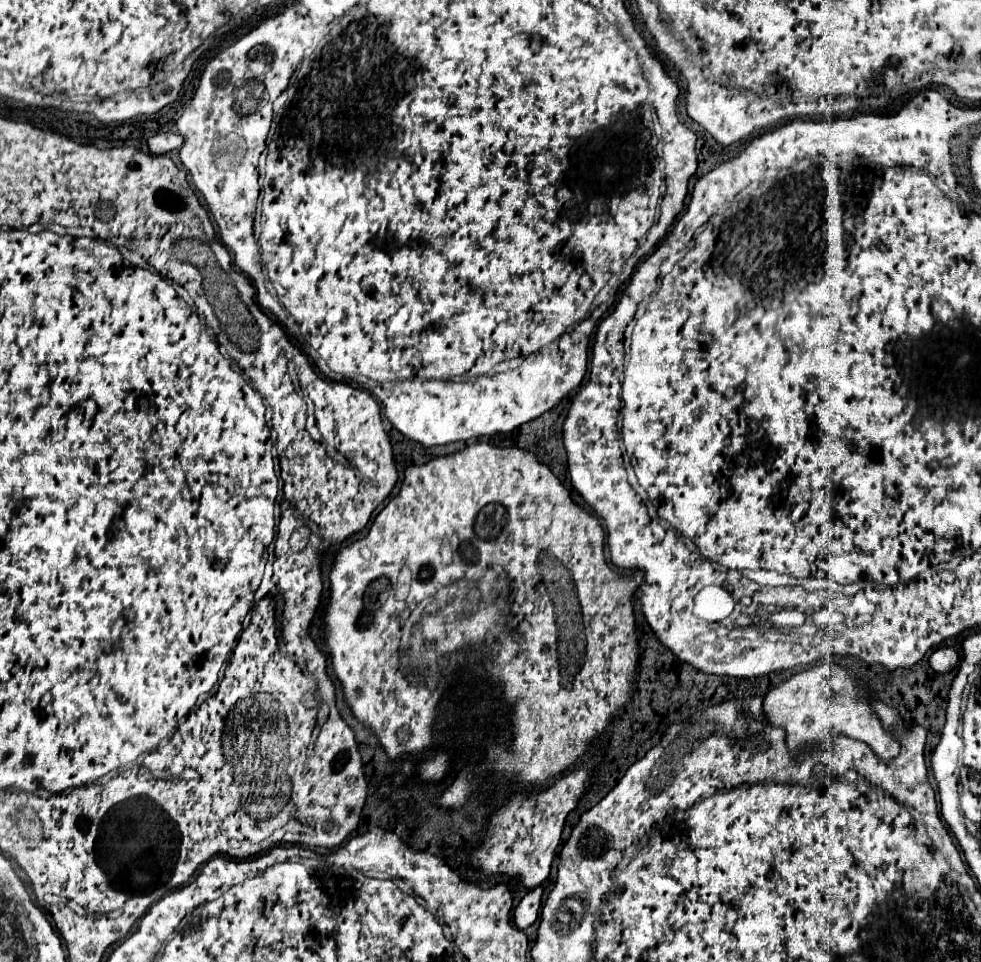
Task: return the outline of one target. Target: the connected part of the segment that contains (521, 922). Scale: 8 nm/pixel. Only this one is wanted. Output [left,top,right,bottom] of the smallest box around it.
[514,887,542,929]

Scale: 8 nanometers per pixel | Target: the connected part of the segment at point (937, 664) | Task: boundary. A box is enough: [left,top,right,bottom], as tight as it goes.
[928,647,958,673]

